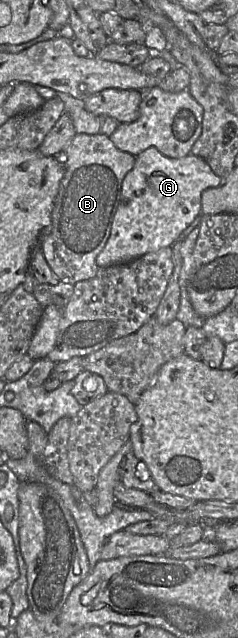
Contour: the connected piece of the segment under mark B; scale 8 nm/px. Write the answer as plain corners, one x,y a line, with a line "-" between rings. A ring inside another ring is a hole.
77,133
57,160
64,165
65,174
52,210
52,230
41,250
60,280
76,284
95,277
99,271
96,258
110,237
122,183
134,167
136,156
118,149
103,133

